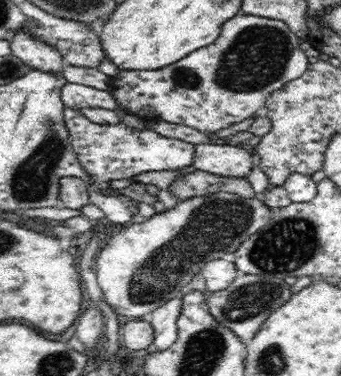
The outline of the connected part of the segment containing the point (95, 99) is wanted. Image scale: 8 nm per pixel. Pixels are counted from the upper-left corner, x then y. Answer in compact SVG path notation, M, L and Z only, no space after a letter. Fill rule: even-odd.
M67 83L62 86L61 99L65 107L75 111L84 111L84 109L120 111L122 109L109 90L100 91L94 87L76 83Z

